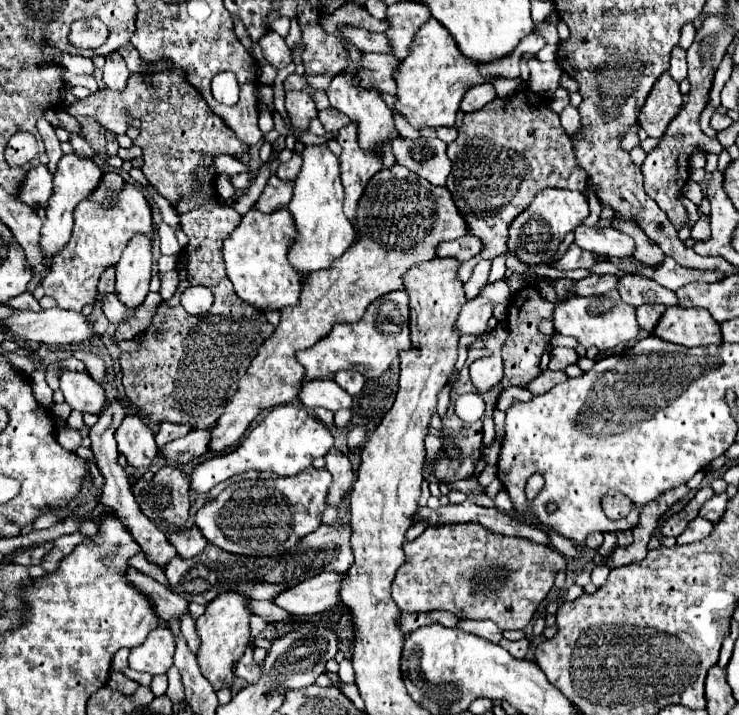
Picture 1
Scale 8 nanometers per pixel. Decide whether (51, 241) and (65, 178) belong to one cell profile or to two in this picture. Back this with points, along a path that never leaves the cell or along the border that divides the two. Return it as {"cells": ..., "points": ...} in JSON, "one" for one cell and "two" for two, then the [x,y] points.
{"cells":"one","points":[[58,210]]}

